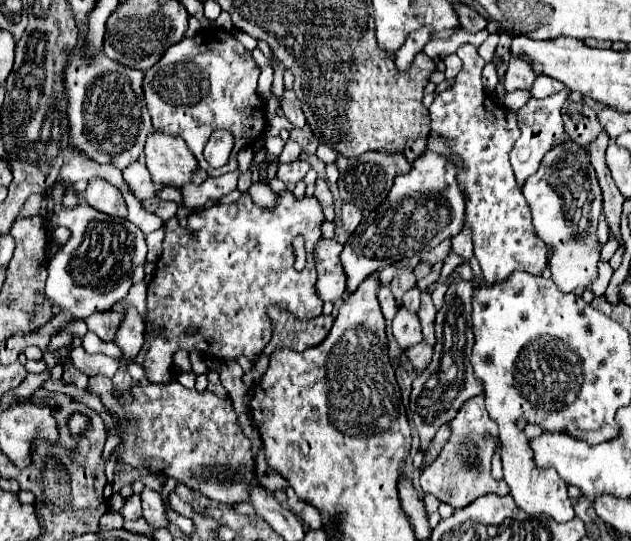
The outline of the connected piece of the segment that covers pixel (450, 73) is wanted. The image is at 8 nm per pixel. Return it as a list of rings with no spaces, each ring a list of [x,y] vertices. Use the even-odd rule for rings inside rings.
[[[447,55],[445,59],[443,59],[443,63],[445,63],[445,77],[451,81],[459,71],[461,71],[461,59],[457,57],[457,55]]]

